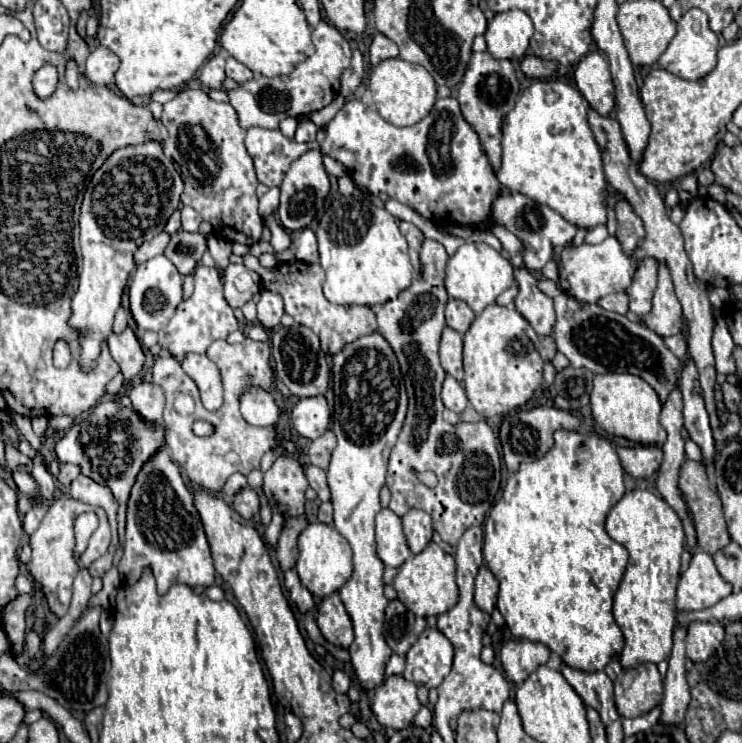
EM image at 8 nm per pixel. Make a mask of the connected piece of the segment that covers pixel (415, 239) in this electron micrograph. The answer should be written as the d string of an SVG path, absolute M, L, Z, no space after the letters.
M401 221L399 227L401 227L403 237L409 243L409 257L411 257L413 271L415 271L415 275L419 275L419 251L421 251L421 245L425 241L425 235L413 223L407 223L407 221Z

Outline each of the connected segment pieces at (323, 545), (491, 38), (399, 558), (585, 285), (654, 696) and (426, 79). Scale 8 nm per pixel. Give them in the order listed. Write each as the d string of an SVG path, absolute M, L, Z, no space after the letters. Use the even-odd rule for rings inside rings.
M309 523L299 535L299 561L295 569L299 573L301 583L311 591L311 595L323 599L339 591L353 573L353 553L347 539L339 535L335 527L325 523Z
M523 11L497 13L485 31L487 51L495 59L521 59L533 35L533 21Z
M381 509L375 517L375 541L377 557L387 567L401 567L407 559L413 557L403 535L401 517L397 517L391 509Z
M607 237L599 245L587 245L581 247L567 247L561 253L559 263L559 287L565 295L577 299L579 303L597 303L601 297L611 293L621 293L633 283L633 273L629 257L623 253L619 241L615 237Z
M653 663L625 669L615 679L615 707L621 717L649 713L663 697L663 679Z
M399 57L385 59L377 67L373 67L367 87L373 93L373 101L379 115L397 127L415 125L417 121L421 121L433 109L437 99L437 85L431 73L421 65L403 61Z

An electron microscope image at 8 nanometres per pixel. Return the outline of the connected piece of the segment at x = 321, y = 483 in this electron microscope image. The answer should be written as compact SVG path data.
M311 465L311 467L307 467L305 475L307 475L309 485L315 489L317 497L321 501L329 501L329 487L327 487L327 475L325 475L325 471L319 469L319 467L315 467L315 465Z

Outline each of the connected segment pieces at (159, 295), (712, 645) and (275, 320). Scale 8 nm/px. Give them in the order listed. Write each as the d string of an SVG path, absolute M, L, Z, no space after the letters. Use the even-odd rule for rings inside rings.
M157 255L137 267L137 271L131 279L129 297L131 297L131 313L133 313L139 329L159 331L161 327L165 327L169 323L177 305L181 303L181 295L183 295L181 279L183 277L179 275L175 265L165 255Z
M691 623L687 629L687 657L691 661L705 661L721 645L725 629L717 623Z
M261 291L261 297L257 301L257 319L265 329L279 327L279 321L283 317L283 303L277 293Z

